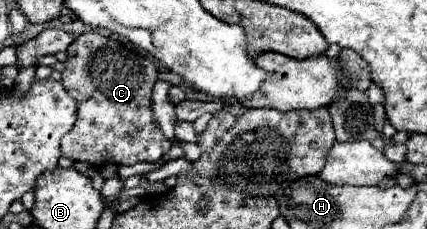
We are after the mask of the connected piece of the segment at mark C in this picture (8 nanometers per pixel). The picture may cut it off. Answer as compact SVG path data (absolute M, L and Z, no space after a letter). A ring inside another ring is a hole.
M85 32L67 48L65 70L61 72L61 76L65 90L77 100L79 106L73 130L69 130L61 140L61 152L65 158L75 162L87 162L95 168L103 168L107 164L115 166L133 166L137 162L155 164L165 158L165 154L171 148L171 140L163 136L151 110L151 88L159 76L157 64L151 58L127 48L113 36L103 36L99 32Z

